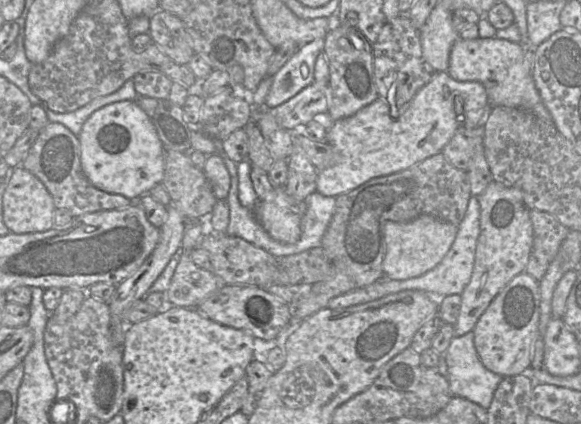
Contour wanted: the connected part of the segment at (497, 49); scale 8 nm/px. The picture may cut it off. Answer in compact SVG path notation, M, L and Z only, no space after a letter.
M459 38L451 48L447 73L459 82L476 81L481 83L488 96L489 108L507 106L525 109L537 115L546 123L553 123L553 118L544 105L532 77L532 70L527 67L524 43L514 43L498 38Z

